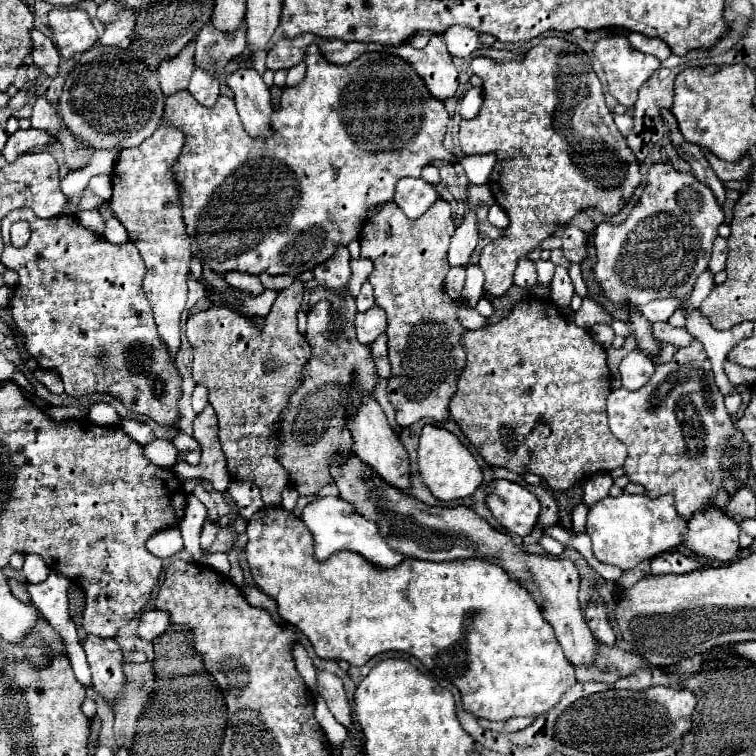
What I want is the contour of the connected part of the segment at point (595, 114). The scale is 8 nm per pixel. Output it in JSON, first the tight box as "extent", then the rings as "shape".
{"extent":[459,36,641,296],"shape":[[[547,36],[525,52],[521,60],[497,62],[489,56],[475,56],[471,68],[483,80],[483,106],[475,118],[461,120],[459,144],[465,156],[491,152],[497,156],[489,188],[497,204],[507,212],[509,226],[503,230],[503,236],[481,250],[479,266],[485,274],[485,292],[503,296],[513,284],[517,260],[551,236],[557,224],[565,226],[577,212],[589,206],[599,208],[603,214],[619,212],[639,186],[641,174],[637,158],[617,130],[613,114],[605,104],[603,86],[593,70],[589,54],[565,50],[563,38]]]}

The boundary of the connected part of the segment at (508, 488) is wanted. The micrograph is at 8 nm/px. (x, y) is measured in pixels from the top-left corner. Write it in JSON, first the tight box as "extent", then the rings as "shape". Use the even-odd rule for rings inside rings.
{"extent":[485,480,539,536],"shape":[[[493,480],[485,486],[487,508],[509,534],[527,536],[539,516],[539,500],[523,486],[509,480]]]}

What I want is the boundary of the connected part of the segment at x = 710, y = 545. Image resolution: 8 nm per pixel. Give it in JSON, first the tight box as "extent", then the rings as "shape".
{"extent":[683,508,739,562],"shape":[[[717,508],[699,512],[689,524],[683,544],[697,556],[731,562],[739,556],[739,526]]]}

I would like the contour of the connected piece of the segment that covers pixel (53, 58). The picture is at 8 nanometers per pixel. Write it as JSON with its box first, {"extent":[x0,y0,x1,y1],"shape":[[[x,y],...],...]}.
{"extent":[33,28,59,76],"shape":[[[33,28],[33,64],[41,66],[49,76],[57,74],[59,52],[53,42],[39,30]]]}

